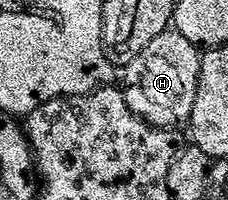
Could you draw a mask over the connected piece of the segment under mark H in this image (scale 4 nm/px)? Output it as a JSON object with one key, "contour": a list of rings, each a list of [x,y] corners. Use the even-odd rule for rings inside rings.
{"contour":[[[168,27],[164,33],[157,35],[157,39],[153,39],[153,43],[149,43],[137,54],[128,65],[122,66],[121,73],[123,73],[123,82],[121,82],[121,88],[123,90],[123,98],[125,103],[129,107],[131,113],[136,113],[142,121],[149,122],[150,125],[156,127],[175,127],[178,121],[186,122],[191,116],[191,108],[195,102],[195,92],[197,91],[197,83],[199,82],[199,59],[201,53],[200,50],[195,50],[195,45],[186,37],[183,33],[174,33],[174,28]]]}

